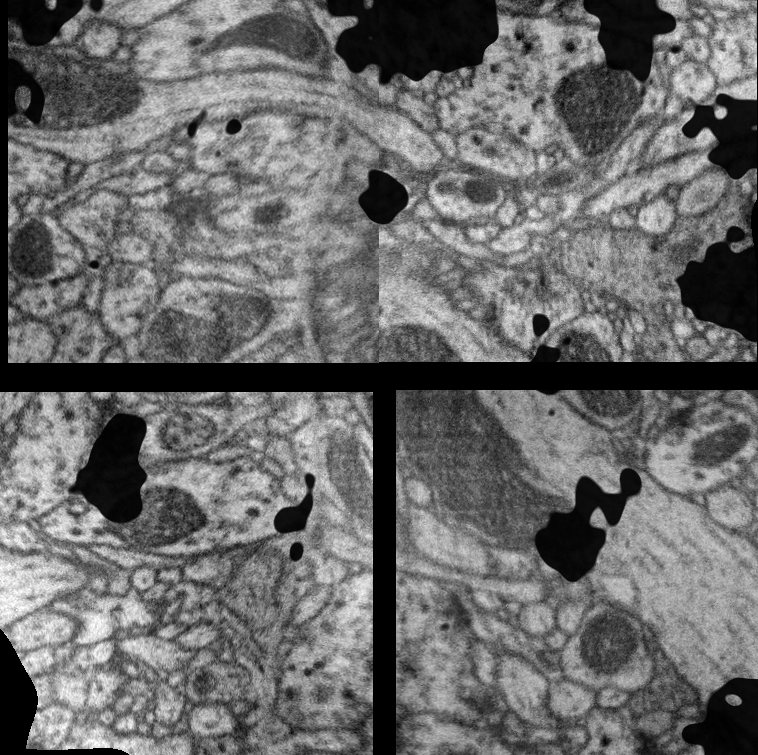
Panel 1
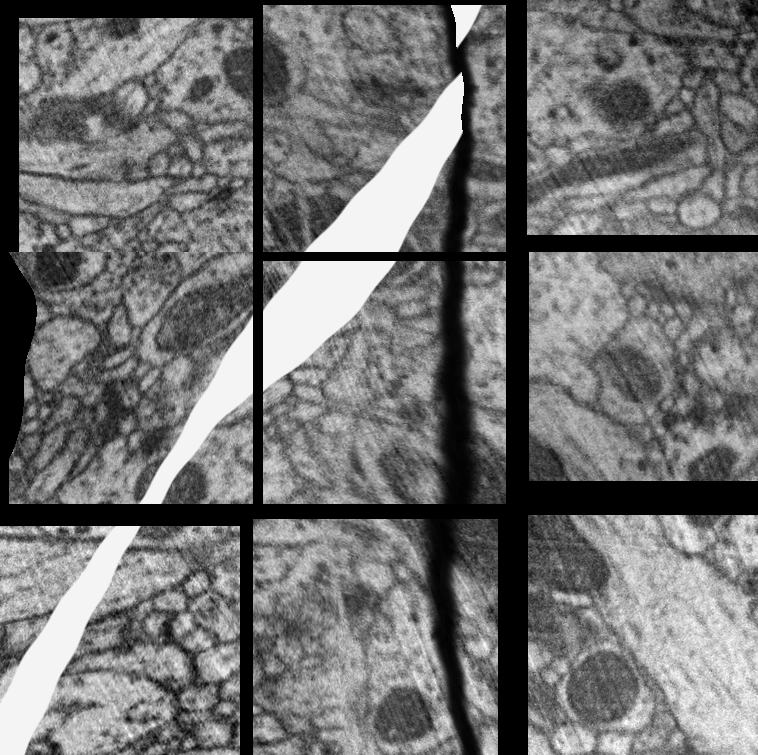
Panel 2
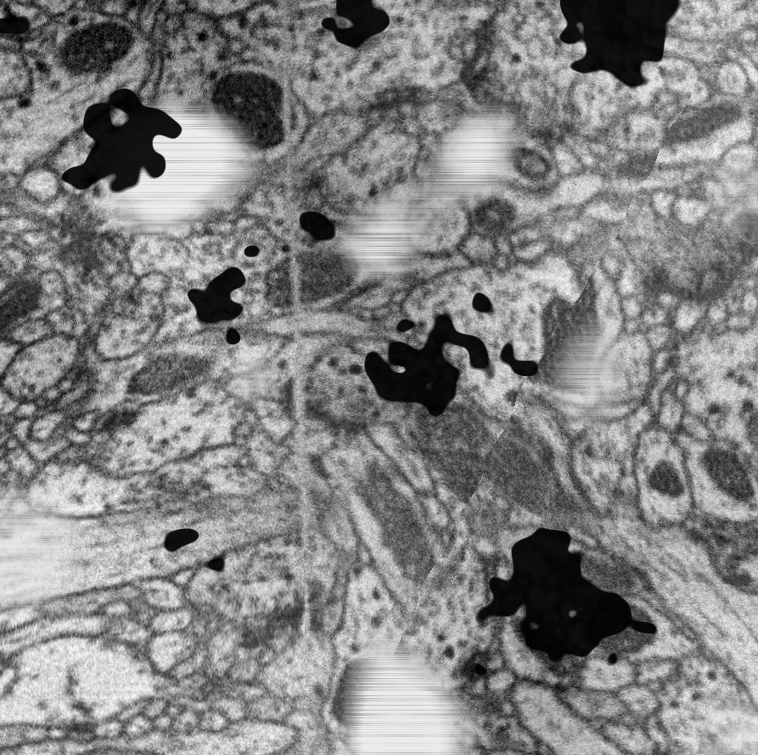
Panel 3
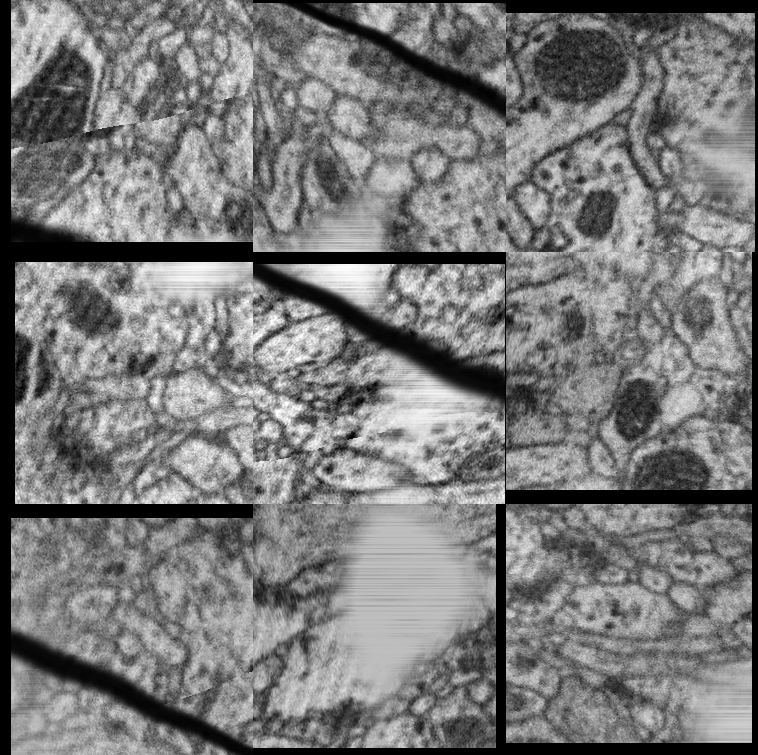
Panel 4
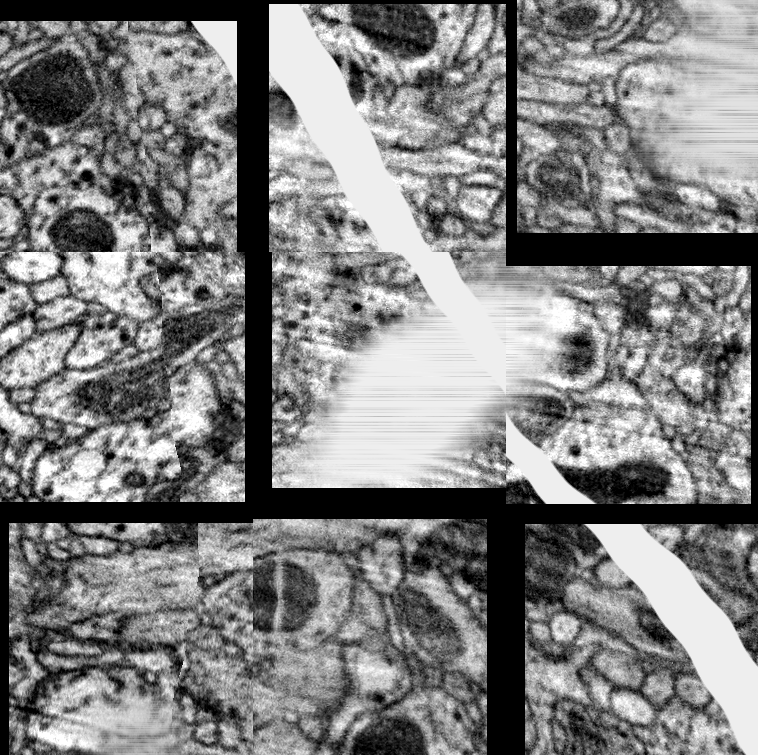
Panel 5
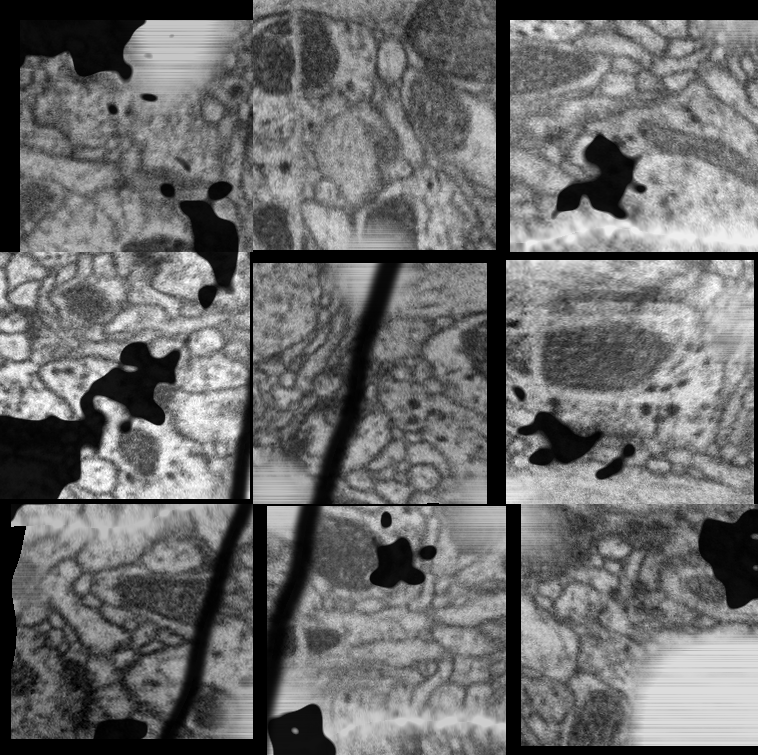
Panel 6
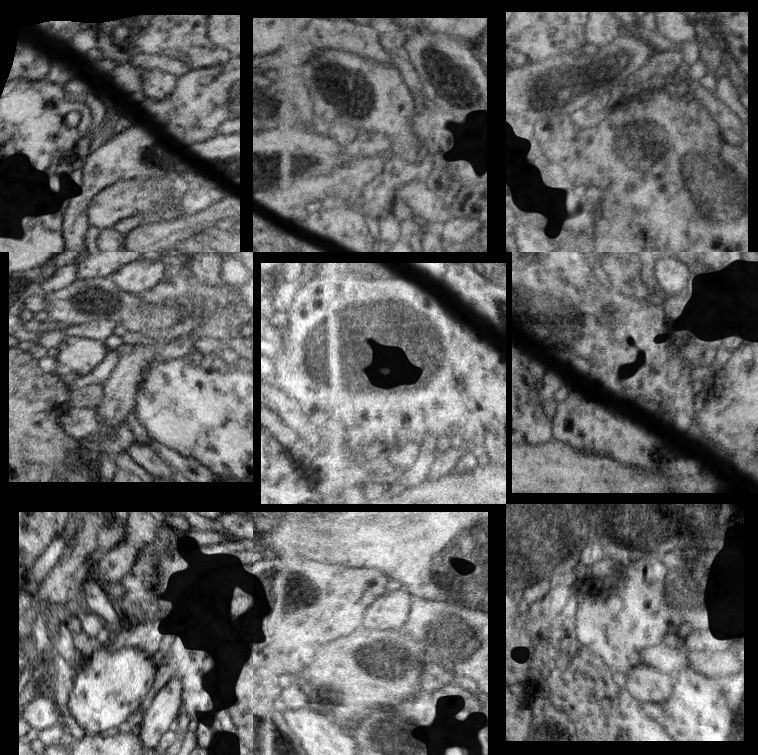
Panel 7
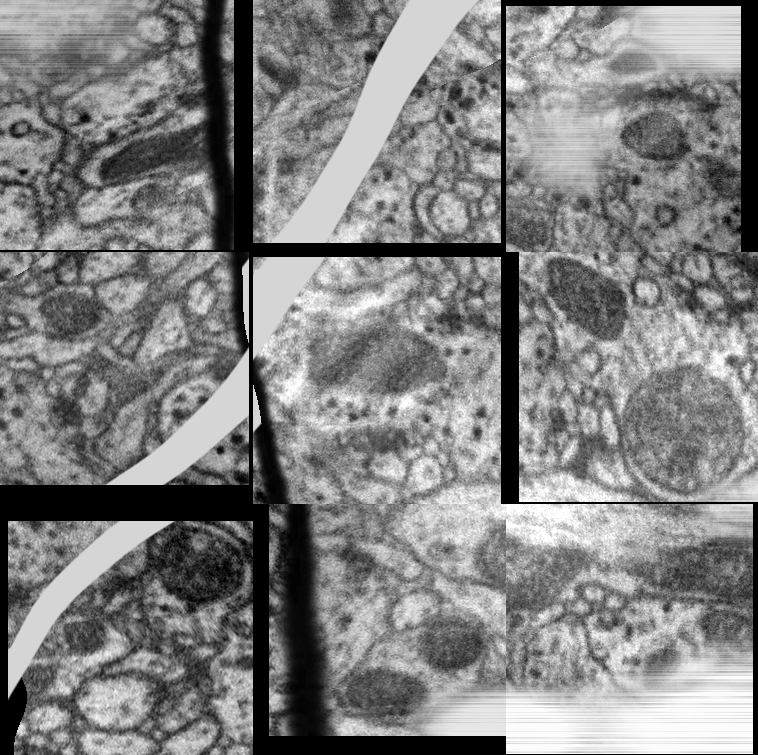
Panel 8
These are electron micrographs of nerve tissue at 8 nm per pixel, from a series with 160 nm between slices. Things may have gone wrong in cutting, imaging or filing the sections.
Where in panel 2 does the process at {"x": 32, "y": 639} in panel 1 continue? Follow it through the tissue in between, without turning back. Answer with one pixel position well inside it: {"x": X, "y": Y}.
{"x": 20, "y": 635}

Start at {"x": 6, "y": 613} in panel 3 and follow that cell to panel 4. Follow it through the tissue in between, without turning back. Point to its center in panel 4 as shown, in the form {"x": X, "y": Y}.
{"x": 329, "y": 576}

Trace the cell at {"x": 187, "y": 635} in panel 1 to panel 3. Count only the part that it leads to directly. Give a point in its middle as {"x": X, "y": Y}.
{"x": 165, "y": 649}

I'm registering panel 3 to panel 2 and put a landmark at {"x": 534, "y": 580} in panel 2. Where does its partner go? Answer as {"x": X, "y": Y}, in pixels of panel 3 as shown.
{"x": 535, "y": 522}

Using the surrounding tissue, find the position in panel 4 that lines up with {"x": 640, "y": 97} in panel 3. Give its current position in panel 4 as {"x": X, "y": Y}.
{"x": 605, "y": 579}

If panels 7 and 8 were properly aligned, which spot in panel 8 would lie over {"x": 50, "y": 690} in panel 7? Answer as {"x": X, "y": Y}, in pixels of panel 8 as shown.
{"x": 56, "y": 687}

